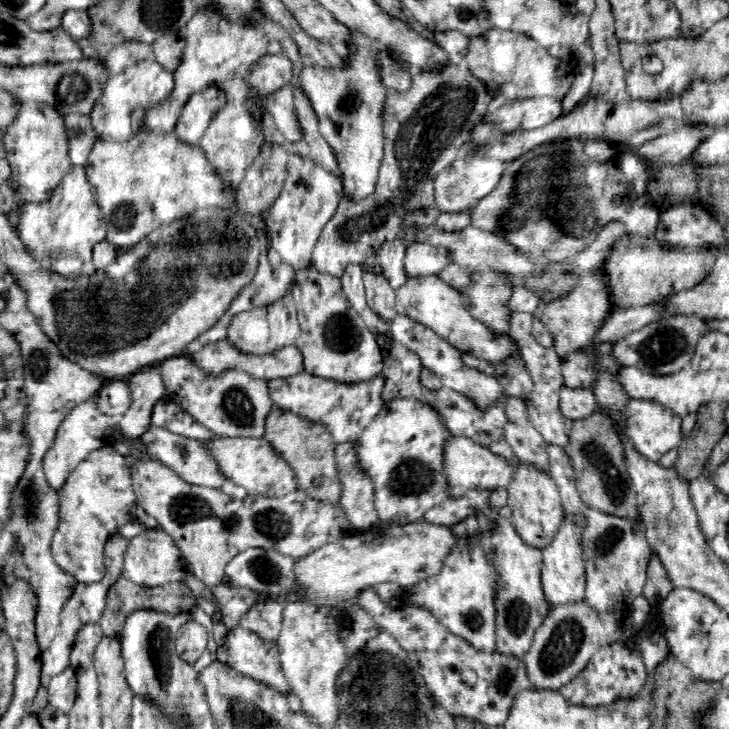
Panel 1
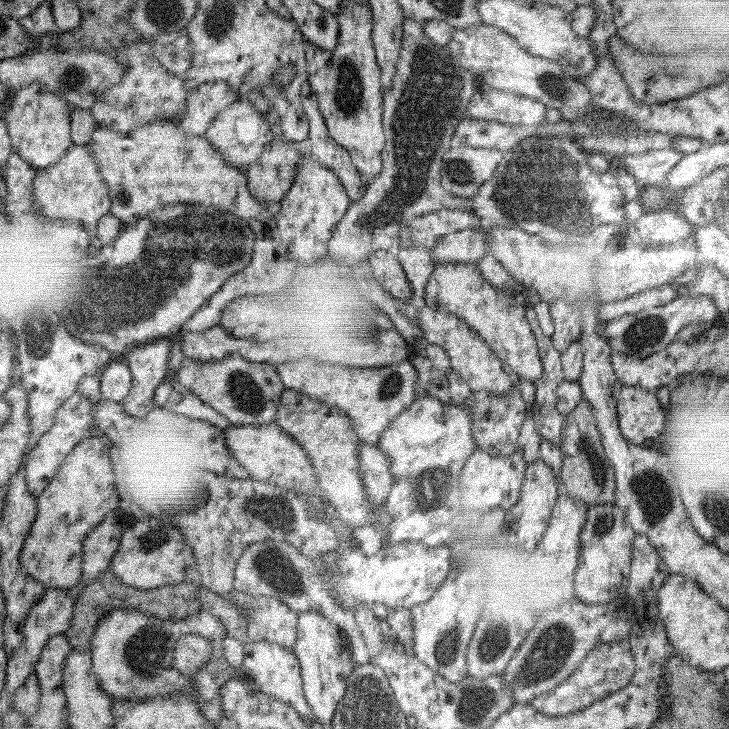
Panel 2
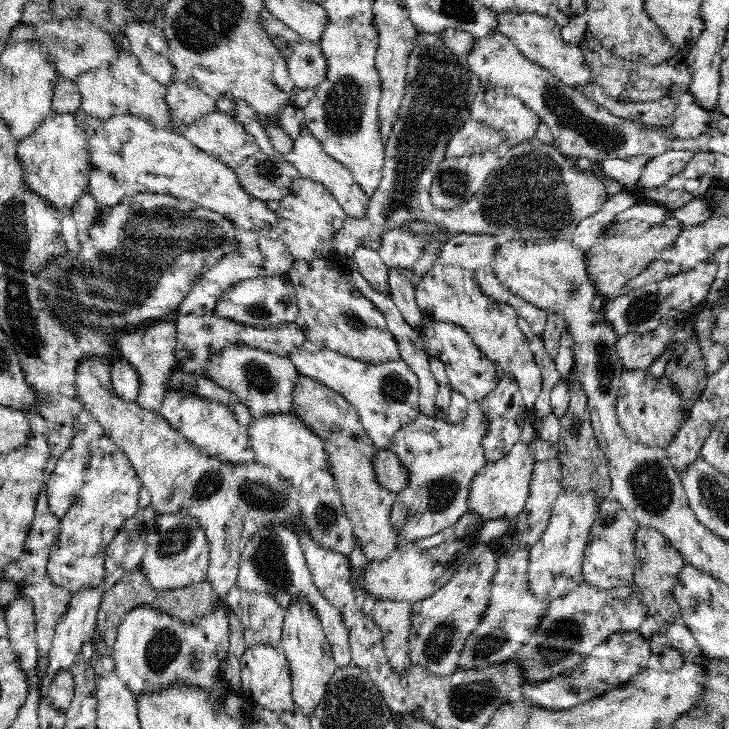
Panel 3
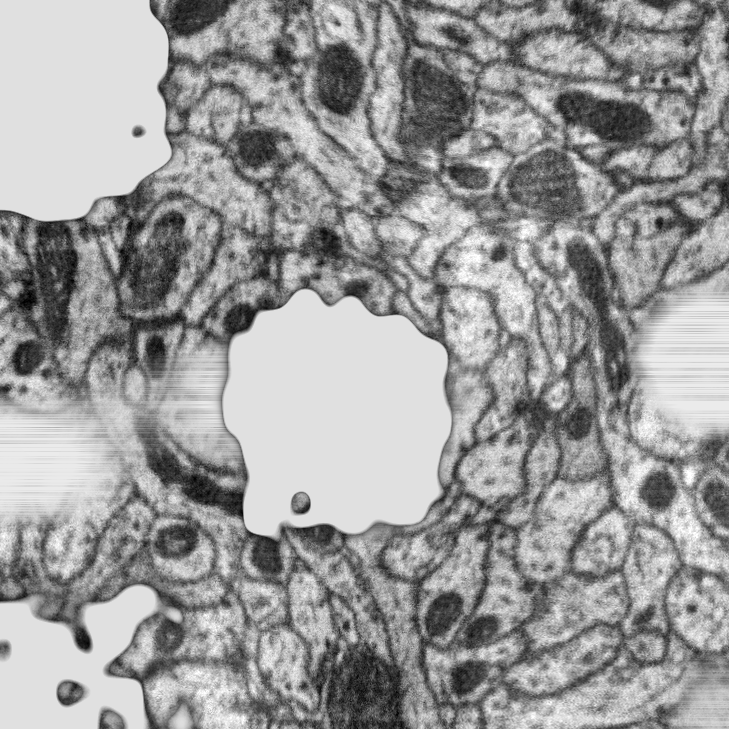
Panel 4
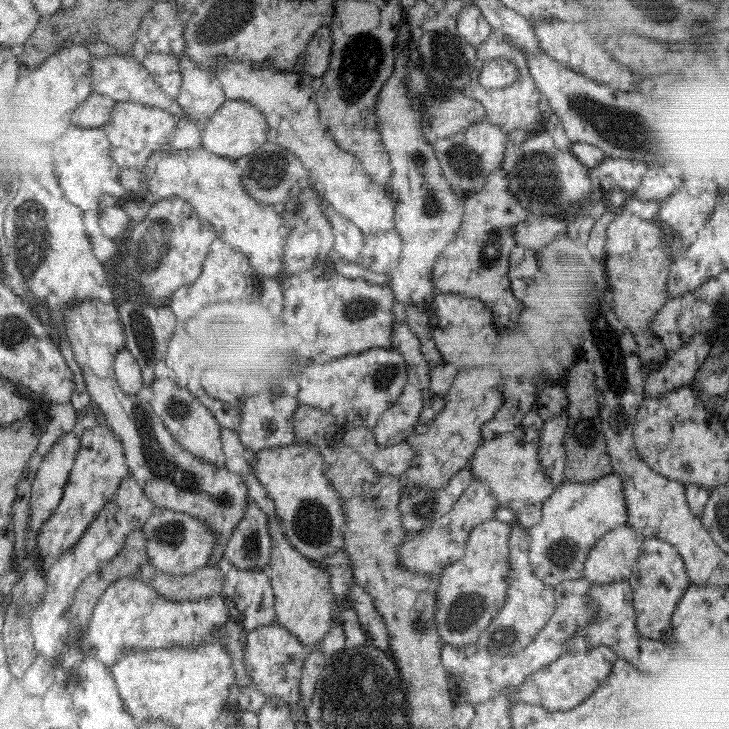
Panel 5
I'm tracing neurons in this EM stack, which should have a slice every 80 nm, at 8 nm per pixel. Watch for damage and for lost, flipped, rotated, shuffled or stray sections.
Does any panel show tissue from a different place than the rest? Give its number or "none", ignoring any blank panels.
none

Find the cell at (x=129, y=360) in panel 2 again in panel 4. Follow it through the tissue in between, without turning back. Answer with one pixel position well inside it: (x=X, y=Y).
(x=156, y=347)

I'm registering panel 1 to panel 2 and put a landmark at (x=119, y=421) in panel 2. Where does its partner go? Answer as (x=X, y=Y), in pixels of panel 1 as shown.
(x=122, y=431)

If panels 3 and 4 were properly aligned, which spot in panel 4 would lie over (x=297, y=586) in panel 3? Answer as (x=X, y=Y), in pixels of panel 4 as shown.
(x=300, y=581)

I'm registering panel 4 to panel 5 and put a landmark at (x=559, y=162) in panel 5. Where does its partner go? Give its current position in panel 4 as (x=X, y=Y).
(x=562, y=165)

